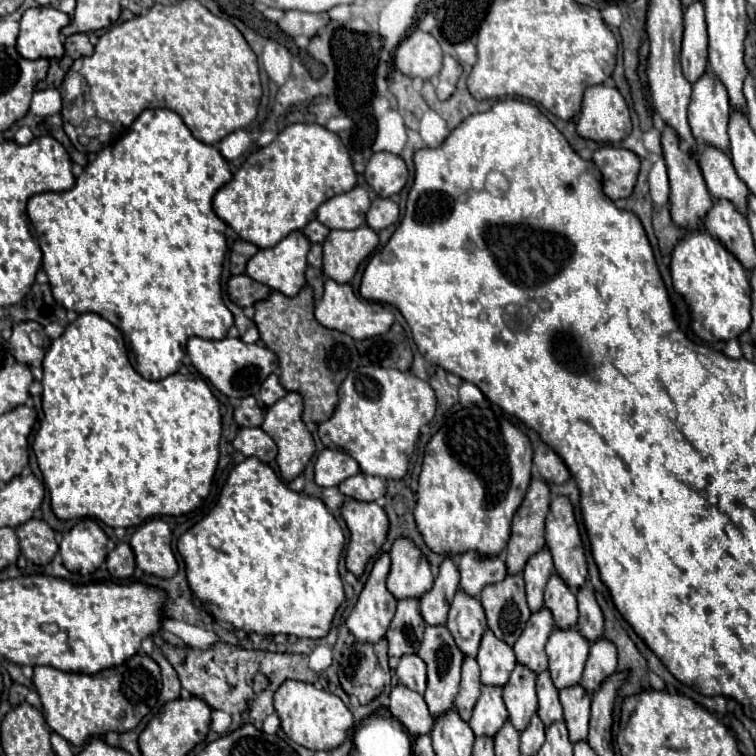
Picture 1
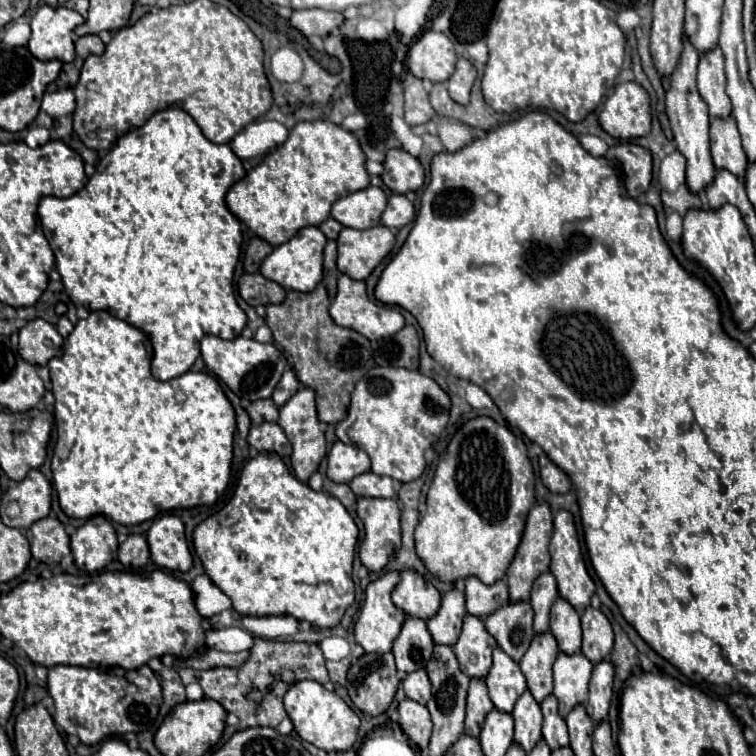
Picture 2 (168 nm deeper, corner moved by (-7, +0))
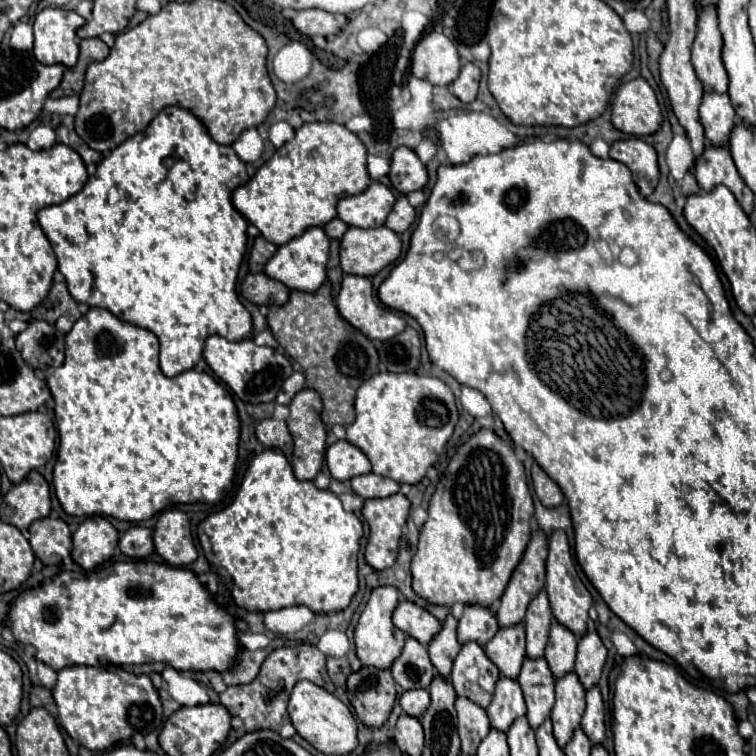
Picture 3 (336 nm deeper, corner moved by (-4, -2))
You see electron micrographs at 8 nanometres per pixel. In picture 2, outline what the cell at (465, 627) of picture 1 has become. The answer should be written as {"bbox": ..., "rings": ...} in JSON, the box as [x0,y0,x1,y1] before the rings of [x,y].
{"bbox":[453,613,497,677],"rings":[[[465,613],[461,635],[453,645],[463,673],[467,673],[469,677],[485,677],[491,667],[491,651],[495,645],[497,643],[485,629],[483,619]]]}

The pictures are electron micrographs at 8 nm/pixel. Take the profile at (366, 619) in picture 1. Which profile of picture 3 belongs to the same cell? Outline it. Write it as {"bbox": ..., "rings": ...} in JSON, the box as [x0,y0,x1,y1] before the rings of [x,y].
{"bbox":[354,587,406,669],"rings":[[[376,587],[372,591],[370,601],[366,603],[366,607],[360,615],[360,621],[356,625],[356,631],[354,631],[356,655],[362,661],[362,665],[376,667],[376,669],[390,669],[392,661],[396,657],[400,657],[406,635],[400,629],[396,631],[396,627],[392,625],[392,613],[394,613],[398,601],[400,601],[400,595],[398,595],[396,587]]]}

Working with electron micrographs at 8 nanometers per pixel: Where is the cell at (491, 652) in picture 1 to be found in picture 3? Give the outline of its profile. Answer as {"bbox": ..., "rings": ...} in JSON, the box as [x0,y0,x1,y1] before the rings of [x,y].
{"bbox":[486,677,526,733],"rings":[[[500,677],[496,683],[494,699],[486,709],[486,713],[490,719],[490,727],[504,733],[510,729],[516,717],[526,715],[526,703],[524,703],[524,695],[518,681]]]}

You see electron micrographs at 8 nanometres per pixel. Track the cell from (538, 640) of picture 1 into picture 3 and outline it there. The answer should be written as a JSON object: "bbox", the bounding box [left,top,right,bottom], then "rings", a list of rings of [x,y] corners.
{"bbox":[518,659,554,731],"rings":[[[524,659],[518,683],[528,707],[528,723],[536,731],[544,717],[550,717],[554,705],[554,677],[546,659]]]}

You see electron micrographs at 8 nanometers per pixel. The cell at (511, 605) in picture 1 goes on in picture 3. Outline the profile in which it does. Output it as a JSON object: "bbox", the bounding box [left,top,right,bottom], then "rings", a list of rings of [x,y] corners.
{"bbox":[484,623,526,679],"rings":[[[518,623],[508,629],[500,629],[494,639],[484,647],[488,659],[500,669],[500,675],[508,679],[518,679],[520,665],[526,657],[526,633],[524,625]]]}

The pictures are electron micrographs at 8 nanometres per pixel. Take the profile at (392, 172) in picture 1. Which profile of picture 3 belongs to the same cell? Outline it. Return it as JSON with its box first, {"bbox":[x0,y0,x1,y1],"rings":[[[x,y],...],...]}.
{"bbox":[390,147,428,193],"rings":[[[398,147],[392,155],[390,165],[390,181],[392,187],[400,193],[418,191],[428,183],[426,165],[418,159],[418,155],[410,147]]]}

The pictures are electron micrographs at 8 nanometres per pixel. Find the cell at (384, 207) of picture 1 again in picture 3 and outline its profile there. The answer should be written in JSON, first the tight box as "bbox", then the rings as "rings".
{"bbox":[386,197,416,233],"rings":[[[400,197],[386,219],[386,227],[390,227],[396,233],[404,233],[414,223],[414,219],[416,219],[414,207],[408,203],[406,197]]]}

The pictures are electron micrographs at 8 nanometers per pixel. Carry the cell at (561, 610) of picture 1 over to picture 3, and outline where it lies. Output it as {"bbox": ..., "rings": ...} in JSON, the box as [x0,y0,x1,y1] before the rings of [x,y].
{"bbox":[544,621,578,679],"rings":[[[554,621],[550,629],[550,639],[546,645],[546,655],[544,655],[554,679],[560,679],[566,673],[574,671],[576,645],[578,645],[576,635],[568,631],[564,625],[560,625],[558,621]]]}

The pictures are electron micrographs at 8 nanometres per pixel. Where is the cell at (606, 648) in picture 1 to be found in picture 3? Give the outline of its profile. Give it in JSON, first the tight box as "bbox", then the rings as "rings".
{"bbox":[582,687,604,745],"rings":[[[592,687],[586,693],[586,713],[582,717],[582,729],[586,737],[592,741],[592,745],[602,745],[604,735],[604,707],[602,707],[602,695],[598,687]]]}

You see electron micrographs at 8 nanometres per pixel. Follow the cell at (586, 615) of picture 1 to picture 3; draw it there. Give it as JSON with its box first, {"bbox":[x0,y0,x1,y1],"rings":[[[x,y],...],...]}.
{"bbox":[574,629,606,689],"rings":[[[590,629],[578,641],[578,655],[576,655],[576,669],[574,669],[584,689],[590,689],[592,685],[598,683],[604,663],[606,663],[606,647],[602,645],[598,633]]]}

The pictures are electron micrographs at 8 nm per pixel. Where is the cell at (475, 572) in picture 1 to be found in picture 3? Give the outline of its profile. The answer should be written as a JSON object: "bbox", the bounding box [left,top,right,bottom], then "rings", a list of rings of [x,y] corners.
{"bbox":[458,605,498,647],"rings":[[[466,605],[464,615],[458,621],[458,641],[460,645],[476,641],[478,645],[484,647],[492,639],[492,633],[496,633],[496,629],[498,629],[496,617],[488,607]]]}

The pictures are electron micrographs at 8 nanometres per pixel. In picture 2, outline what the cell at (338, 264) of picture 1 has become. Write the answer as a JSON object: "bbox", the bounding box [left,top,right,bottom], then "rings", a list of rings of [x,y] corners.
{"bbox":[337,225,395,279],"rings":[[[383,225],[365,231],[345,227],[337,237],[337,269],[351,279],[367,279],[393,245],[395,235]]]}

